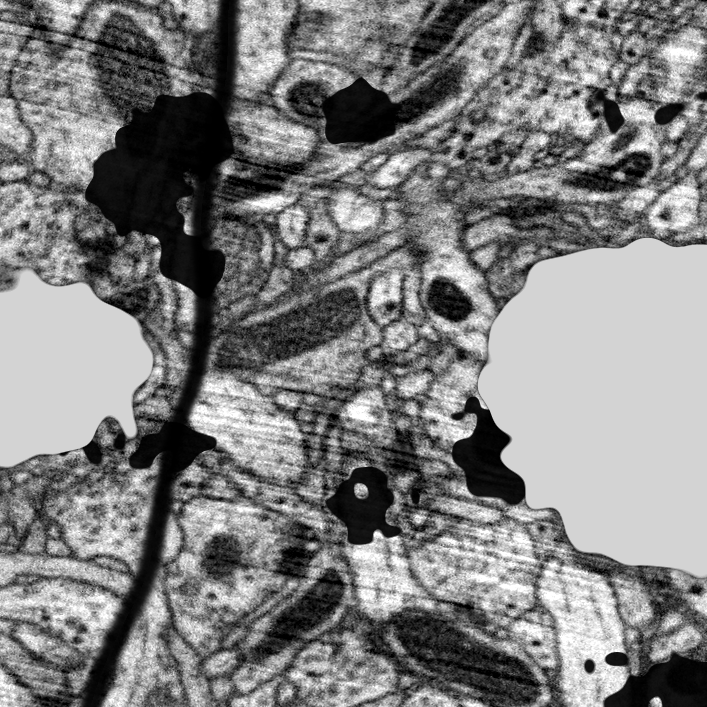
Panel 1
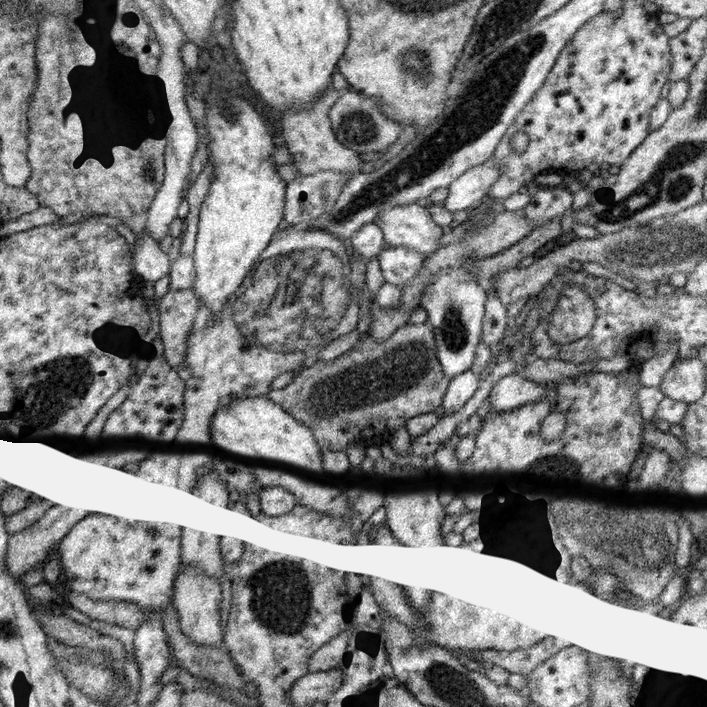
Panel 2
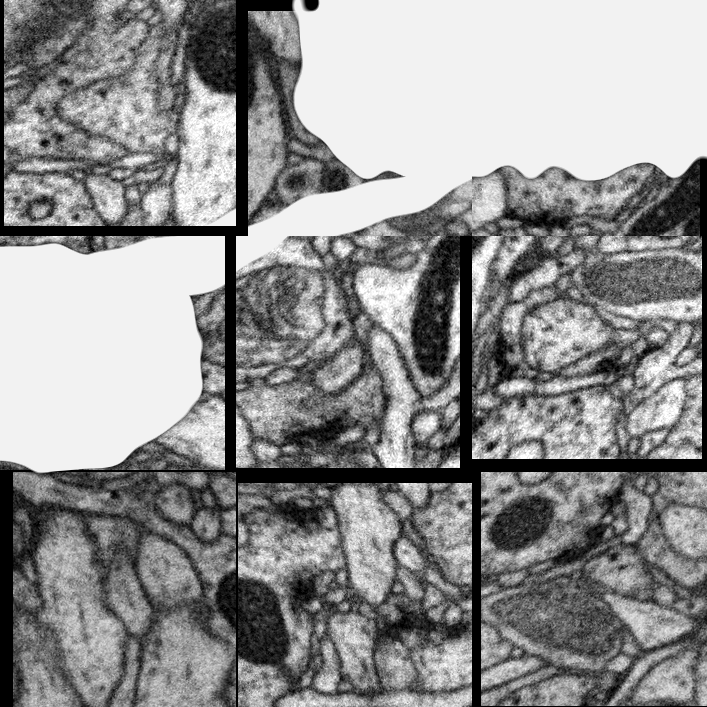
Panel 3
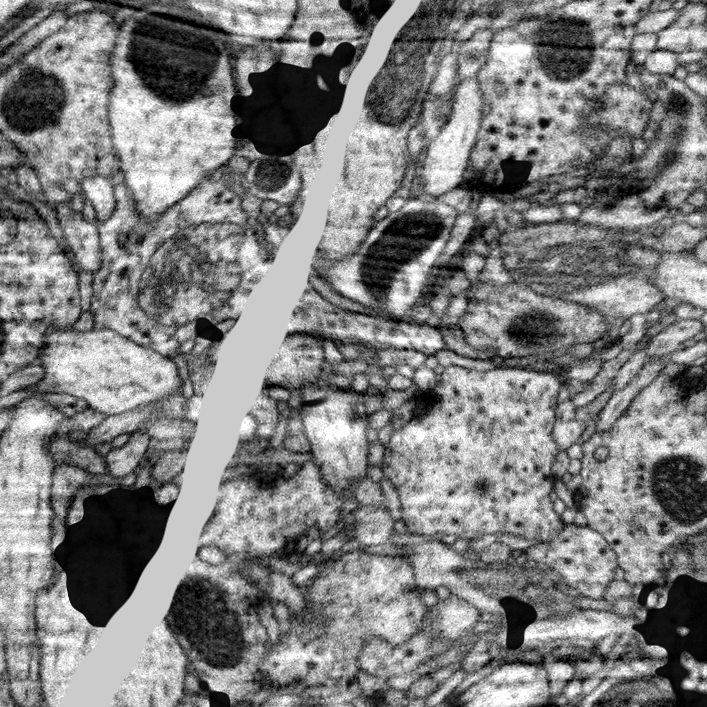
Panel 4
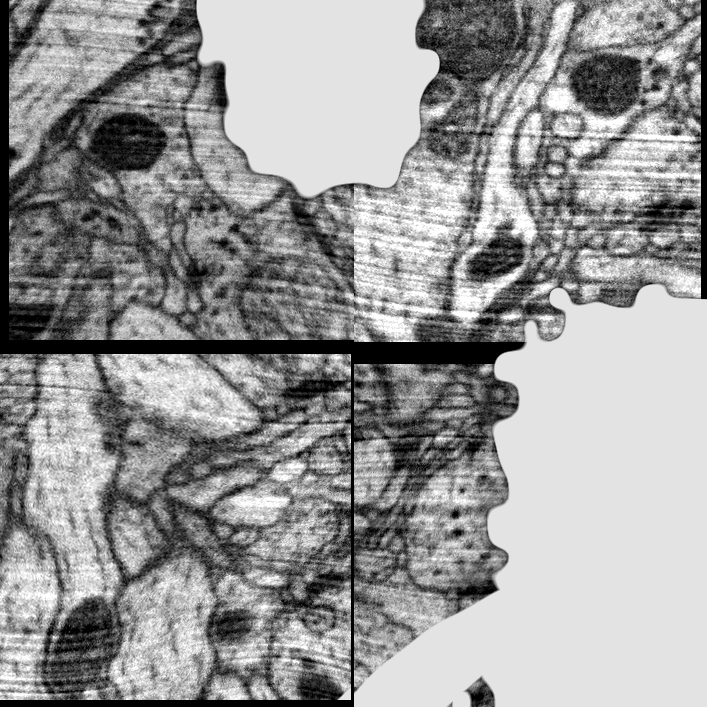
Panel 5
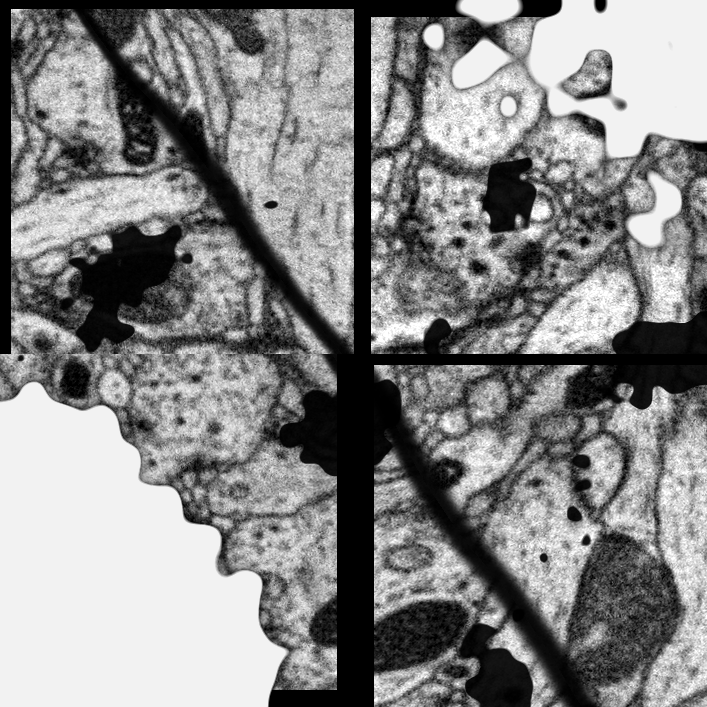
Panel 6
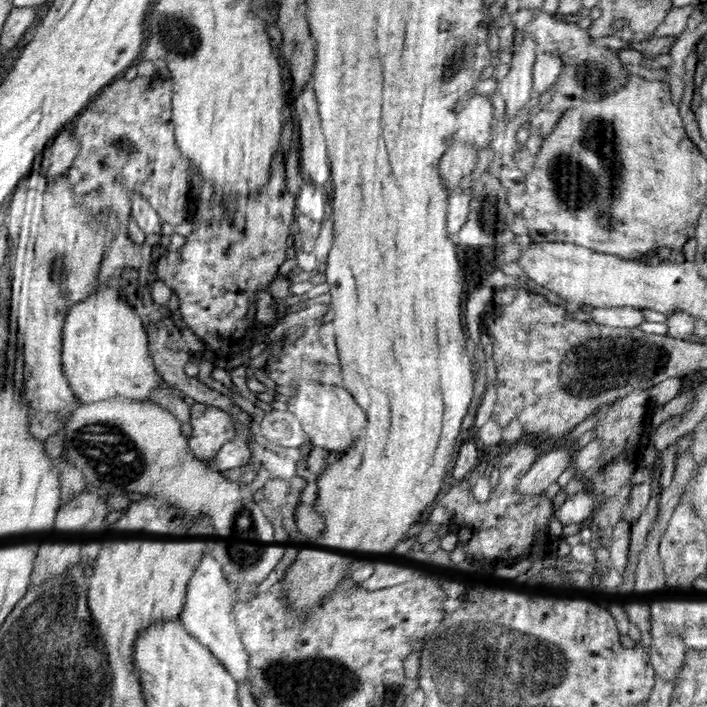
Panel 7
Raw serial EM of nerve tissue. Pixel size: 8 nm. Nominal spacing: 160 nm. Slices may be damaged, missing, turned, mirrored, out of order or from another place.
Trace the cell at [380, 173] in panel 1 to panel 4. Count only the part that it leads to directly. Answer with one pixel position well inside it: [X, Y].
[449, 153]

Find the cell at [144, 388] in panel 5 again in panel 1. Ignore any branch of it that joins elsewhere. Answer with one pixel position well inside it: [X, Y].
[224, 410]

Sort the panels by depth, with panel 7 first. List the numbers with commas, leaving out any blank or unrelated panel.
7, 6, 5, 4, 3, 2, 1

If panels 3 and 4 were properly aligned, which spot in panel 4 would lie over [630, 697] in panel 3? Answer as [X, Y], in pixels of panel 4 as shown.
[610, 673]

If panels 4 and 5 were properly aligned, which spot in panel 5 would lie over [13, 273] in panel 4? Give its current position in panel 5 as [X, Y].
[108, 278]

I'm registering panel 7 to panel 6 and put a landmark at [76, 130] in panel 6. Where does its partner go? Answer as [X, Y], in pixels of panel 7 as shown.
[671, 210]

